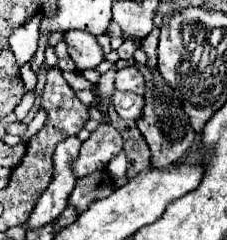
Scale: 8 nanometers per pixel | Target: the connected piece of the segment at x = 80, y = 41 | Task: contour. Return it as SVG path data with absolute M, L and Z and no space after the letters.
M79 29L67 31L65 33L65 43L67 43L71 59L75 61L77 71L95 69L105 59L105 53L99 47L95 35L91 35L87 31L79 31Z

